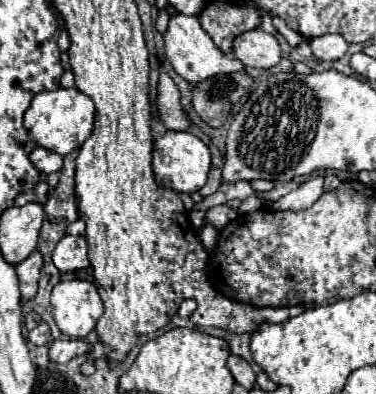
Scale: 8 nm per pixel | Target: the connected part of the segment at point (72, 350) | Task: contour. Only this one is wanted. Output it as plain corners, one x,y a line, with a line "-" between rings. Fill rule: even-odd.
55,340
49,348
49,360
69,362
75,356
87,354
93,350
93,344
87,340

